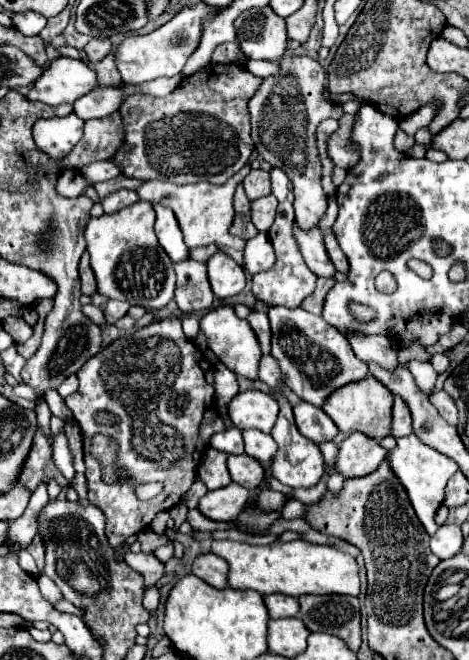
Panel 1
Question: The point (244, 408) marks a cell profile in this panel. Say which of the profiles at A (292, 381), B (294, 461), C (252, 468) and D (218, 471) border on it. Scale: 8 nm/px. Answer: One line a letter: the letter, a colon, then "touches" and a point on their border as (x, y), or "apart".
A: apart
B: touches (278, 412)
C: apart
D: apart

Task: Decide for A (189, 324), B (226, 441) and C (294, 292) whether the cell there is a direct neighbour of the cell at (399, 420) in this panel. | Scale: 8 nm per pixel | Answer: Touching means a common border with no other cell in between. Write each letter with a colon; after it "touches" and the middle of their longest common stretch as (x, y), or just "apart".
A: apart
B: apart
C: apart

